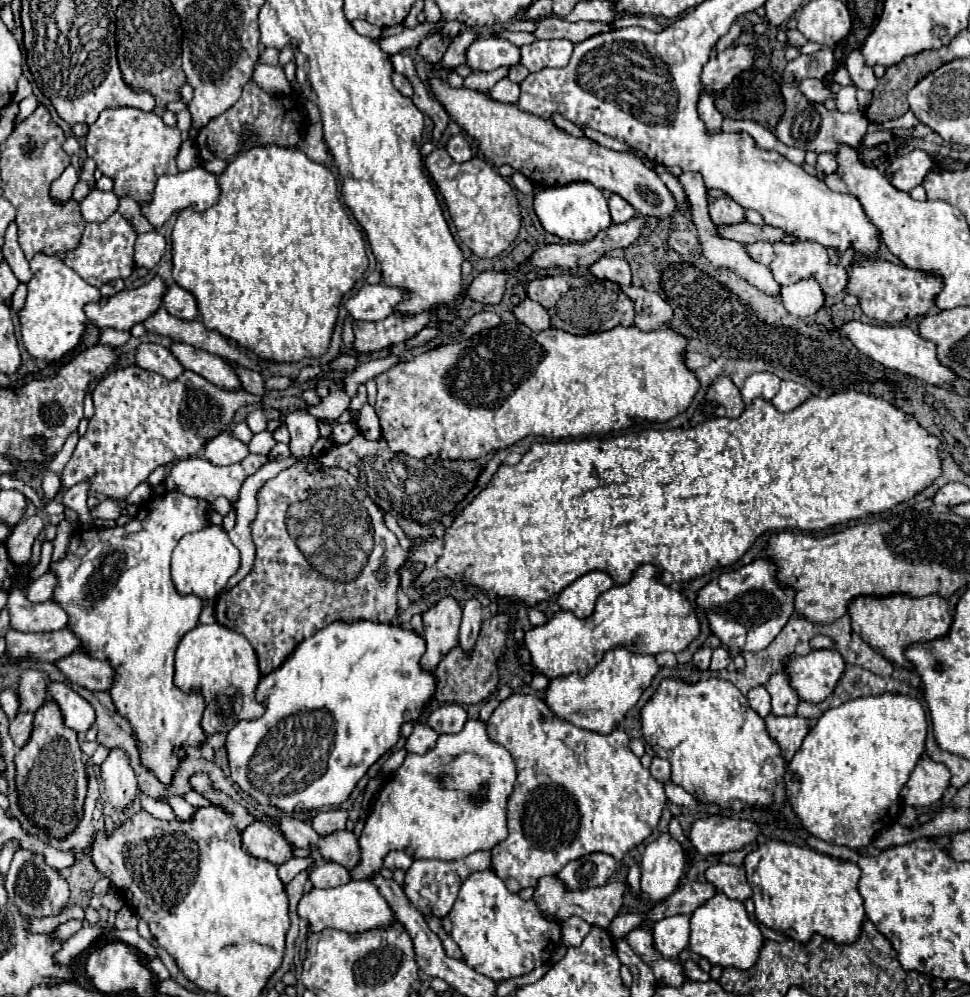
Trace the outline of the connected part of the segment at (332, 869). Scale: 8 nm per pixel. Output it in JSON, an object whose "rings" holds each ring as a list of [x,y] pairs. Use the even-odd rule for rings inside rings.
{"rings":[[[324,863],[320,867],[314,867],[310,871],[310,881],[316,889],[330,889],[330,887],[340,887],[350,881],[348,869],[342,867],[340,863]]]}

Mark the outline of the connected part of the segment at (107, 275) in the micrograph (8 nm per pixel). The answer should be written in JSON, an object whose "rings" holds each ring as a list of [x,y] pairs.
{"rings":[[[116,211],[114,215],[110,215],[106,221],[98,223],[98,225],[86,223],[80,245],[72,251],[66,251],[64,263],[70,269],[74,269],[86,283],[90,283],[94,287],[102,287],[114,279],[128,279],[134,271],[136,237],[138,237],[138,233],[136,233],[134,225]]]}

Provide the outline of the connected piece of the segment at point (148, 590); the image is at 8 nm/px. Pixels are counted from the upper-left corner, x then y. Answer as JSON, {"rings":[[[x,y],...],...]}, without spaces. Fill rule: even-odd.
{"rings":[[[166,491],[162,497],[152,497],[146,505],[140,507],[140,513],[124,527],[112,529],[86,529],[74,531],[66,557],[58,563],[52,563],[50,569],[58,577],[54,589],[54,601],[58,601],[70,615],[68,627],[82,639],[84,653],[96,659],[108,657],[116,669],[116,683],[110,689],[118,713],[128,719],[134,727],[138,747],[142,751],[142,763],[154,775],[168,785],[172,781],[178,759],[172,755],[176,745],[194,745],[204,743],[204,731],[200,727],[204,697],[196,691],[186,693],[174,685],[174,653],[180,639],[198,625],[198,617],[204,601],[196,595],[182,595],[176,591],[170,577],[170,555],[176,543],[192,531],[200,531],[210,523],[210,513],[214,505],[188,497],[180,491]]]}

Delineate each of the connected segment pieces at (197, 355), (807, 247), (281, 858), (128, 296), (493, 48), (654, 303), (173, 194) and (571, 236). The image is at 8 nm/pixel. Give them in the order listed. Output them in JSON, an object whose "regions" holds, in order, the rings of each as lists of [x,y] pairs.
{"regions":[[[[174,343],[170,347],[170,351],[184,365],[184,369],[190,369],[190,371],[202,375],[204,379],[212,381],[216,387],[228,389],[228,391],[240,391],[242,389],[234,367],[228,365],[224,359],[210,355],[208,351],[196,349],[192,345],[186,345],[186,343]]],[[[778,241],[774,243],[774,251],[776,251],[776,259],[770,263],[770,271],[780,285],[792,285],[802,279],[814,277],[820,283],[824,295],[838,295],[848,285],[848,269],[852,263],[852,253],[854,253],[852,249],[838,263],[832,263],[828,259],[828,251],[822,245],[816,245],[812,241],[794,241],[794,243]]],[[[256,821],[242,831],[244,849],[260,859],[268,859],[274,865],[284,865],[288,859],[294,857],[292,845],[284,839],[280,831],[264,821]]],[[[154,277],[150,283],[138,289],[124,289],[114,297],[90,303],[84,307],[84,311],[90,323],[100,329],[112,327],[130,331],[136,323],[146,321],[152,313],[162,307],[164,289],[168,289],[168,285],[160,277]]],[[[476,39],[466,51],[466,65],[474,71],[494,71],[498,67],[512,67],[520,63],[520,47],[502,39]]],[[[624,285],[622,291],[636,305],[634,325],[638,329],[652,331],[652,329],[658,329],[660,325],[664,325],[672,319],[670,305],[658,293],[650,293],[650,291],[646,291],[642,287],[634,287],[634,285]]],[[[202,165],[190,169],[190,171],[184,171],[184,173],[176,173],[176,175],[162,175],[158,177],[158,183],[156,183],[156,189],[150,197],[150,201],[144,201],[140,203],[140,209],[142,209],[142,215],[156,227],[160,229],[170,217],[172,213],[178,213],[182,209],[194,209],[194,211],[206,211],[208,207],[212,207],[216,201],[218,201],[218,183],[216,183],[216,175],[208,173]]],[[[570,183],[564,187],[544,189],[534,197],[534,211],[548,233],[572,243],[586,243],[612,225],[608,201],[592,183]]]]}

